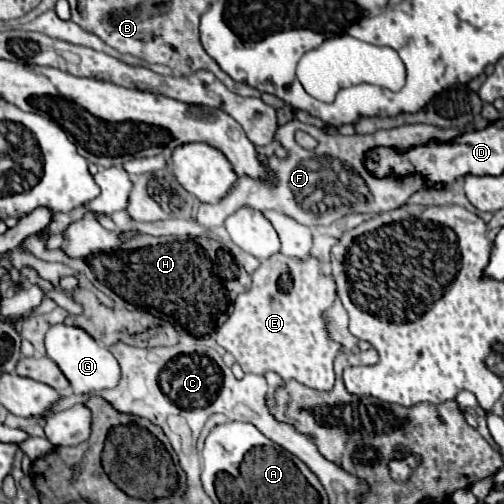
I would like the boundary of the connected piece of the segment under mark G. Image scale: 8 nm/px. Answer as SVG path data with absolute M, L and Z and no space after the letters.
M66 324L52 326L46 334L46 352L58 364L58 368L64 372L64 376L70 382L70 388L78 396L114 388L120 382L120 366L118 366L116 358L110 354L108 348L94 342L94 338L90 338L80 328L66 326Z

